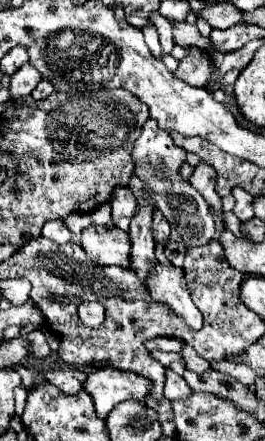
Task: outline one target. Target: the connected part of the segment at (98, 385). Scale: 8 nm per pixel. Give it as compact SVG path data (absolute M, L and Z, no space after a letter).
M94 369L84 381L84 391L94 399L96 415L106 419L108 413L124 399L144 401L152 383L136 373L118 369Z

